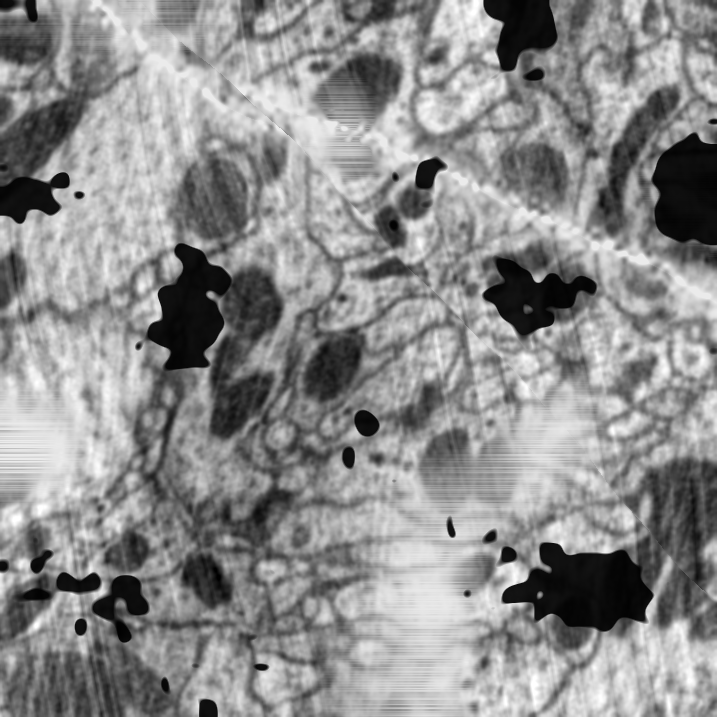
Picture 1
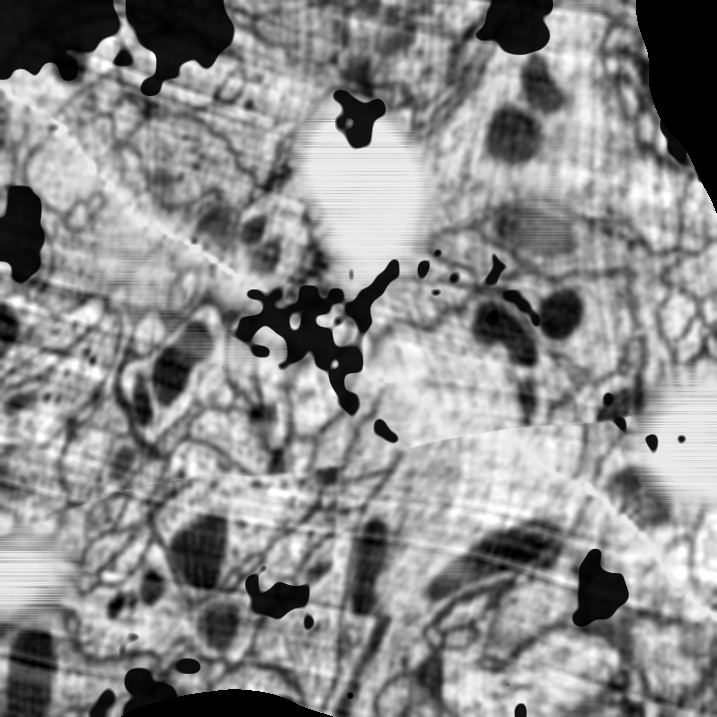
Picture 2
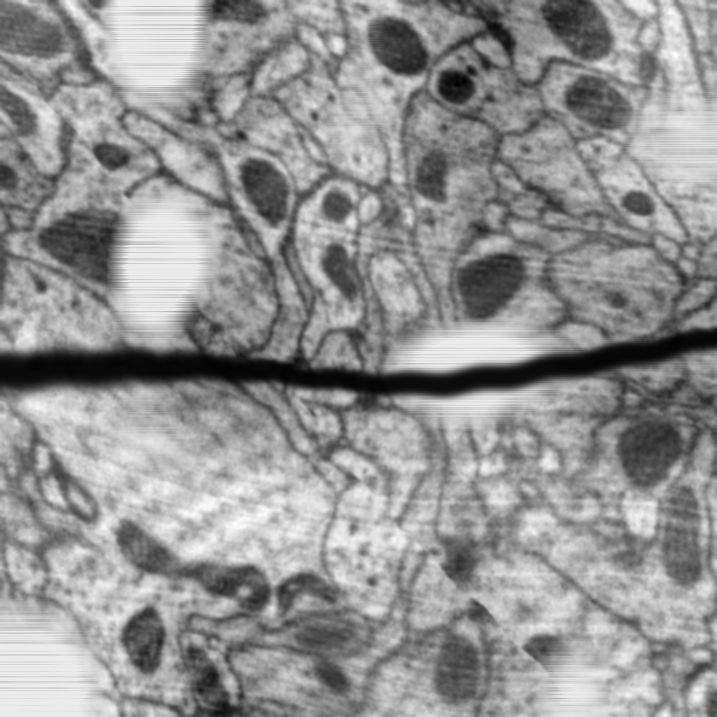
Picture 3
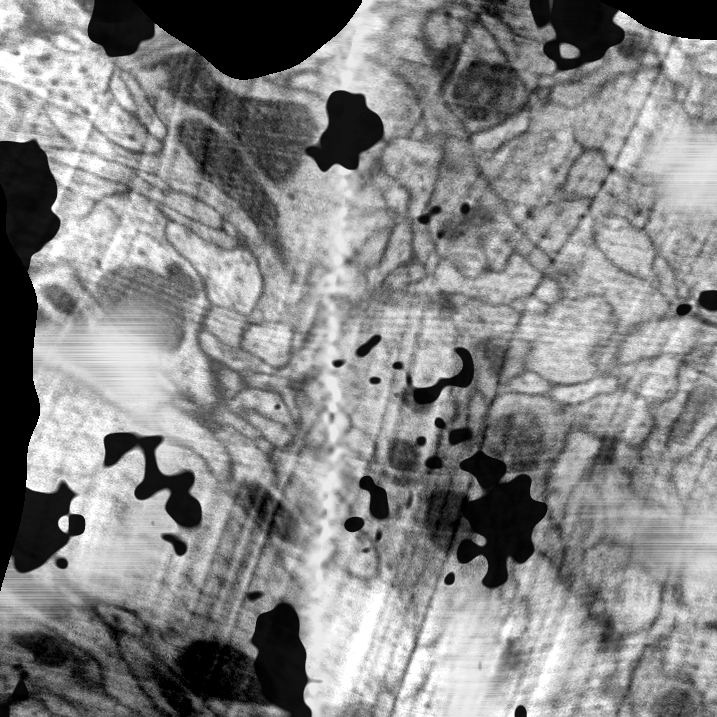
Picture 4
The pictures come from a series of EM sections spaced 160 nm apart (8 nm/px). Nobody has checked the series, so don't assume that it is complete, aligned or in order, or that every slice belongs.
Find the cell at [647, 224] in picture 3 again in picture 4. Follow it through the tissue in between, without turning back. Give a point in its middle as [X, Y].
[629, 246]

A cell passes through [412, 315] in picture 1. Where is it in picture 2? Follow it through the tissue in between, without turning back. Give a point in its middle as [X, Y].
[149, 330]

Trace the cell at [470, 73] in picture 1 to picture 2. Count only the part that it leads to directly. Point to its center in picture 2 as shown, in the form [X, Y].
[98, 552]

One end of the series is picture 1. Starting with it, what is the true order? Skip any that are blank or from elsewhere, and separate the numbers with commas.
1, 2, 3, 4

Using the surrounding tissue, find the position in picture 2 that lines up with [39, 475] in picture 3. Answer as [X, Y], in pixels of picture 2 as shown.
[474, 626]

